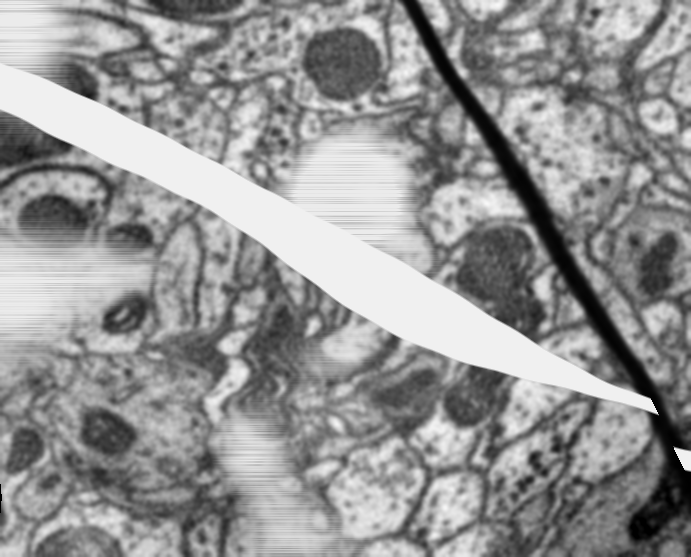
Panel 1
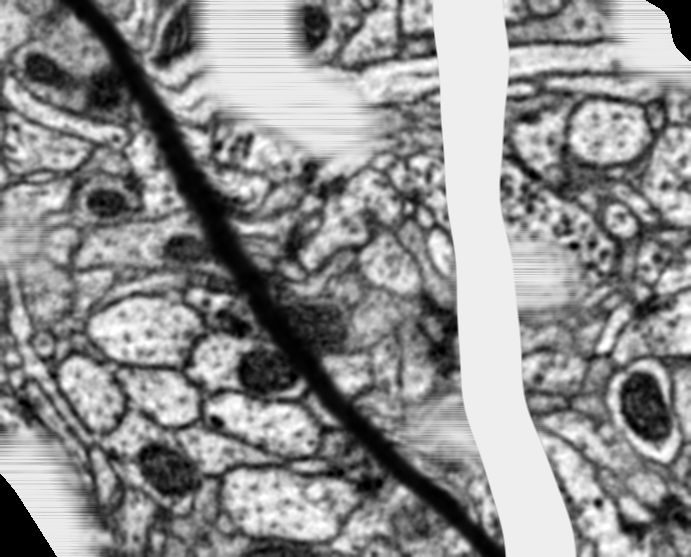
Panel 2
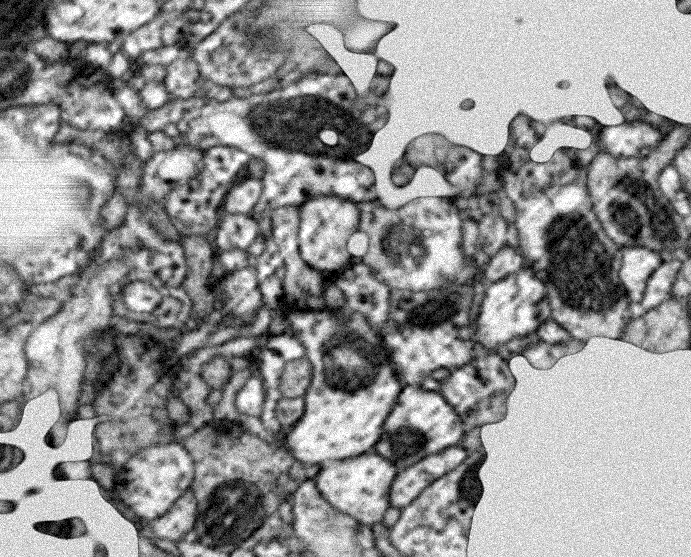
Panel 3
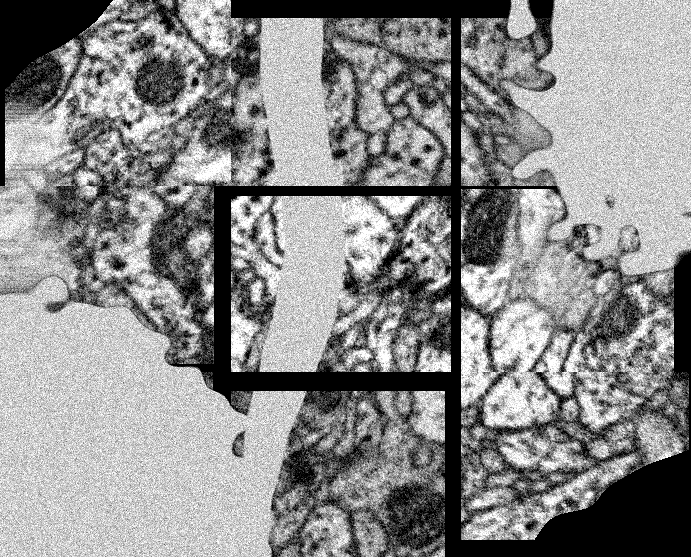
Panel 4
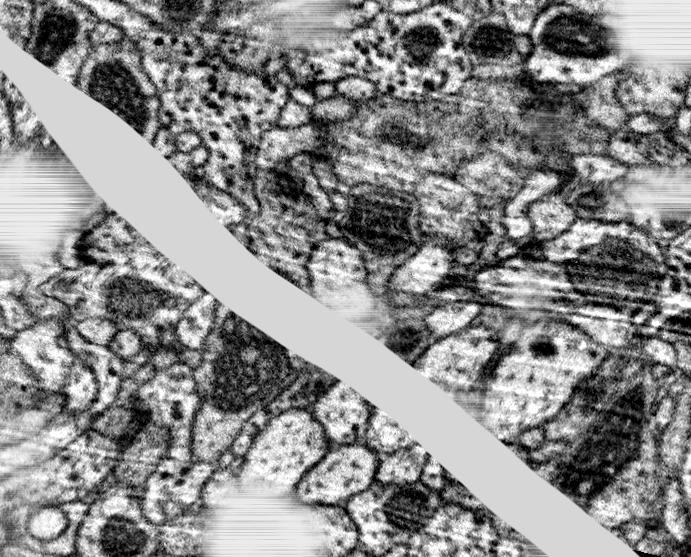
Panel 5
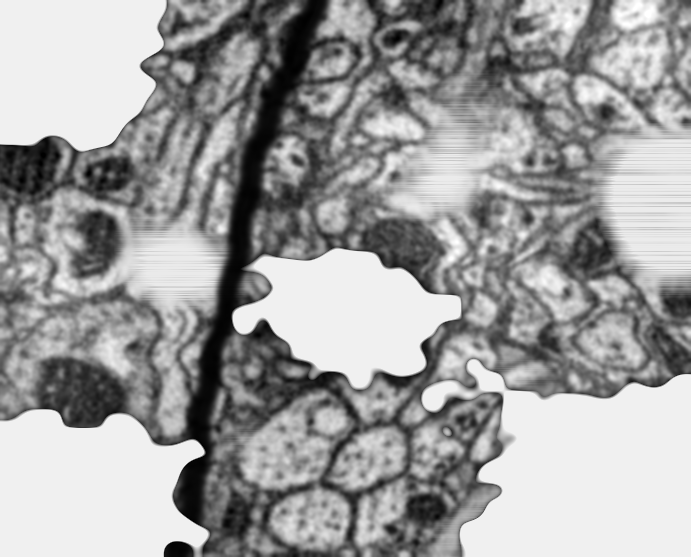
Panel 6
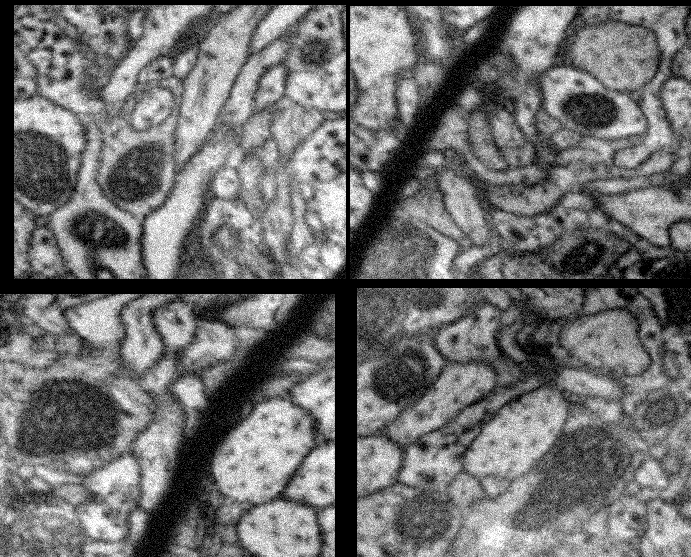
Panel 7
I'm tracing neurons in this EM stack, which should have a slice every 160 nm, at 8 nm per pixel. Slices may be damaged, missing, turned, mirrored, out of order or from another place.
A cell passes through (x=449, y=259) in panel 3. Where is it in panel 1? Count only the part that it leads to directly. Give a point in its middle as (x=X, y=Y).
(x=459, y=204)

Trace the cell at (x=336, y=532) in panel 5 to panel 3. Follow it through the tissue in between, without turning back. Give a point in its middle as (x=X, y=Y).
(x=360, y=487)

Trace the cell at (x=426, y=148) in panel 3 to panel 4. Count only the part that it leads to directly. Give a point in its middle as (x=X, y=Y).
(x=377, y=68)

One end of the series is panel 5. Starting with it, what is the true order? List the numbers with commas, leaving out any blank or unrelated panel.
5, 2, 7, 6, 1, 4, 3

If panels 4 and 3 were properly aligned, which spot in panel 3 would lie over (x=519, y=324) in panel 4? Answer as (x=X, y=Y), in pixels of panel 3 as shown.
(x=416, y=427)

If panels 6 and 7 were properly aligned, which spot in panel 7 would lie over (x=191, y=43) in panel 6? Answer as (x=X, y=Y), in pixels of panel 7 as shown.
(x=192, y=48)

